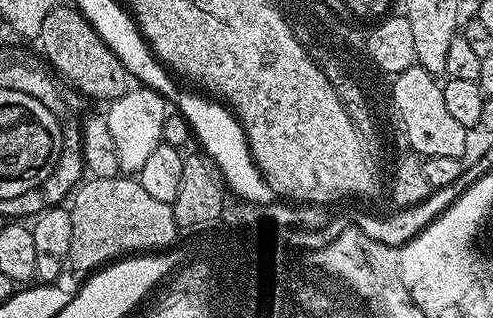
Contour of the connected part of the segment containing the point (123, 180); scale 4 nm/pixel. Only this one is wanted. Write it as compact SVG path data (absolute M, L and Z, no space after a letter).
M120 174L113 178L88 179L75 189L69 200L71 217L73 218L73 238L69 246L67 263L70 271L75 274L91 274L96 270L111 264L120 258L130 257L132 254L154 254L160 250L167 250L176 242L175 235L181 232L171 205L157 202L145 191L145 186L139 184L138 179L128 178Z

